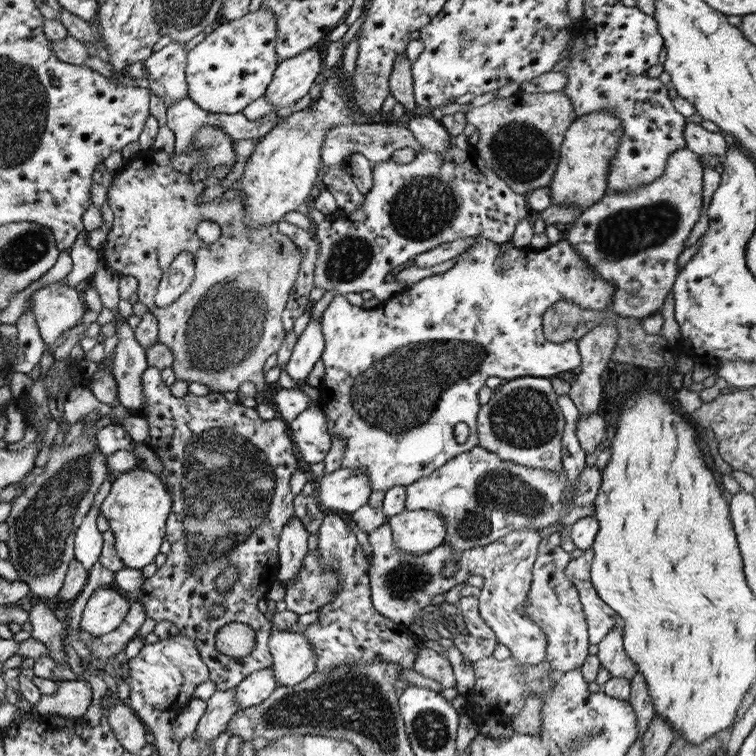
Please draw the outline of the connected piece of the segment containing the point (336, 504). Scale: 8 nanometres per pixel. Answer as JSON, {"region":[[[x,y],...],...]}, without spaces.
{"region":[[[338,468],[320,480],[320,508],[326,514],[351,515],[364,506],[372,494],[368,474],[362,470]]]}

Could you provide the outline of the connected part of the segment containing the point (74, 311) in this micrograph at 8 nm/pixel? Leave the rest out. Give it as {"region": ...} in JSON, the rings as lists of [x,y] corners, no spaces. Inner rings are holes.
{"region":[[[63,280],[38,289],[28,301],[47,346],[62,332],[79,324],[87,311],[81,287],[67,286]]]}

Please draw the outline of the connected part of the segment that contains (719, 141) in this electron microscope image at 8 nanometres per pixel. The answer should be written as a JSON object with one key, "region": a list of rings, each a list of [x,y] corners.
{"region":[[[696,117],[687,118],[685,122],[684,136],[686,149],[690,149],[698,156],[724,156],[728,142],[722,133],[702,123]]]}

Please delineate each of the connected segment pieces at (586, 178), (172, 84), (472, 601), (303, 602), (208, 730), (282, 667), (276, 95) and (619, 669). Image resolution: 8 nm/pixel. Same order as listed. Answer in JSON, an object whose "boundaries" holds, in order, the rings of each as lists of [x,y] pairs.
{"boundaries":[[[[594,111],[574,119],[566,131],[561,157],[548,186],[552,206],[574,206],[583,212],[606,195],[611,158],[617,153],[623,134],[621,118],[610,111]]],[[[170,41],[144,61],[146,74],[149,74],[148,88],[164,99],[167,108],[188,96],[186,54],[186,43]]],[[[464,596],[457,605],[459,614],[462,614],[467,634],[453,634],[452,640],[463,656],[471,662],[479,661],[492,655],[500,643],[495,632],[484,622],[479,613],[479,598]]],[[[318,549],[307,550],[301,566],[295,579],[285,586],[284,597],[287,609],[298,616],[321,610],[341,586],[334,571],[323,571]]],[[[218,689],[207,700],[204,715],[195,729],[196,740],[206,744],[210,740],[214,741],[221,732],[227,730],[227,724],[239,709],[235,698],[236,691],[234,689]]],[[[272,627],[269,651],[273,656],[274,678],[279,686],[300,684],[315,670],[315,650],[302,632]]],[[[322,44],[282,61],[262,97],[266,97],[275,110],[296,104],[309,93],[315,84],[314,80],[324,73],[324,55]]],[[[615,626],[600,642],[596,656],[601,666],[608,670],[610,678],[632,680],[638,670],[635,662],[626,654],[623,647],[623,630]]]]}

